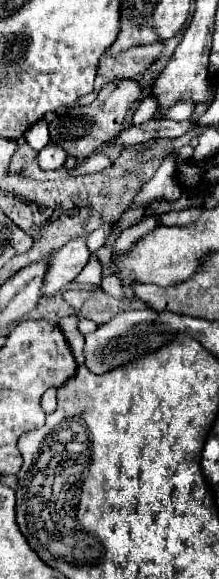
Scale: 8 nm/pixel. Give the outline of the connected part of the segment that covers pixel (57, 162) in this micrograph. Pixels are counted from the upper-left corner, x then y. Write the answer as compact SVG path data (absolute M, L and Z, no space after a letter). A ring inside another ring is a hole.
M52 144L42 148L38 154L38 164L42 170L60 170L64 168L64 162L66 162L66 152Z

